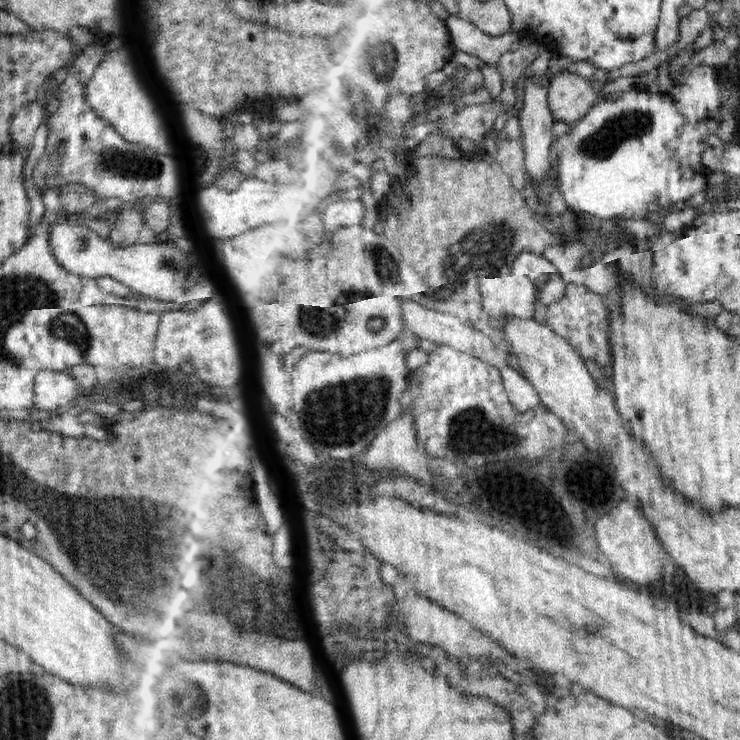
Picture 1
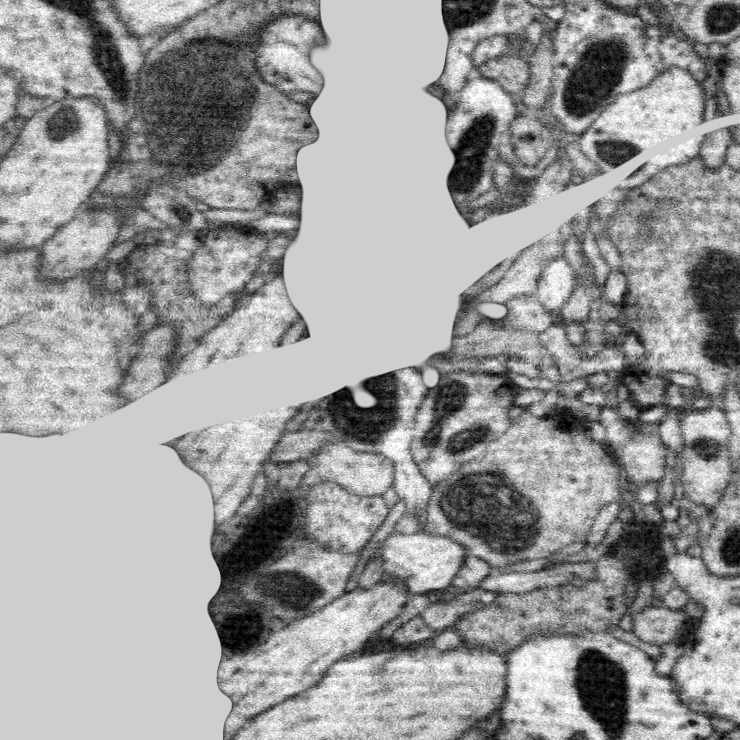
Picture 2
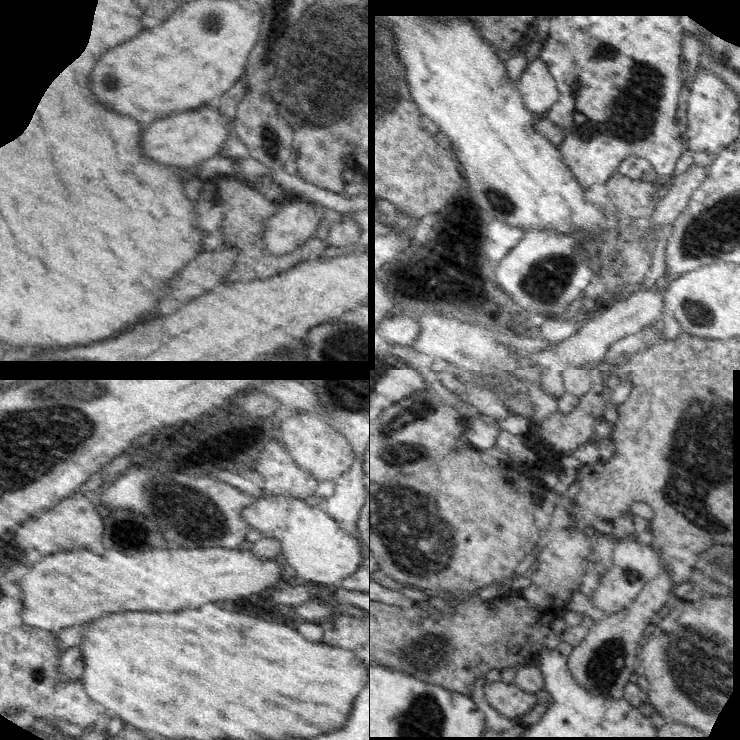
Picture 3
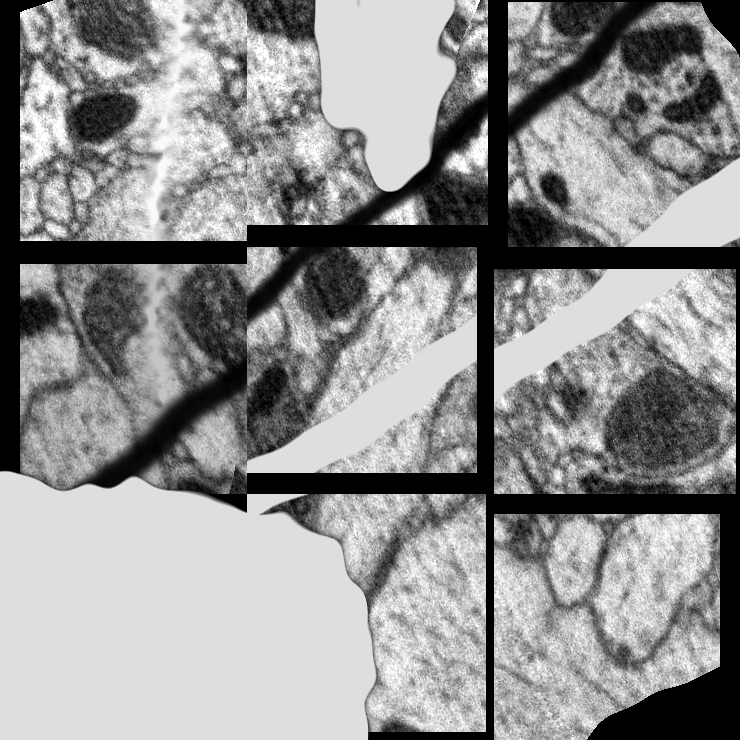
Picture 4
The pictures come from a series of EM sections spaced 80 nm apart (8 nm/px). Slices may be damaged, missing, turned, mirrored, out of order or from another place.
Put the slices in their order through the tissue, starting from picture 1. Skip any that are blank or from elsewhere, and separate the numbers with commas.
1, 2, 3, 4

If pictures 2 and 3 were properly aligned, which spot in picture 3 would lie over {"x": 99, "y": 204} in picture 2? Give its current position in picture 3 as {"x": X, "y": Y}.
{"x": 204, "y": 117}

